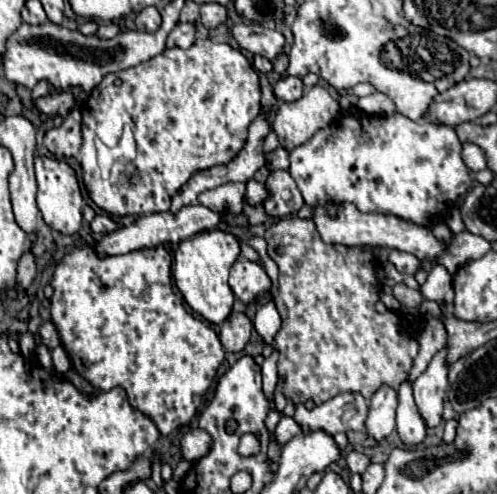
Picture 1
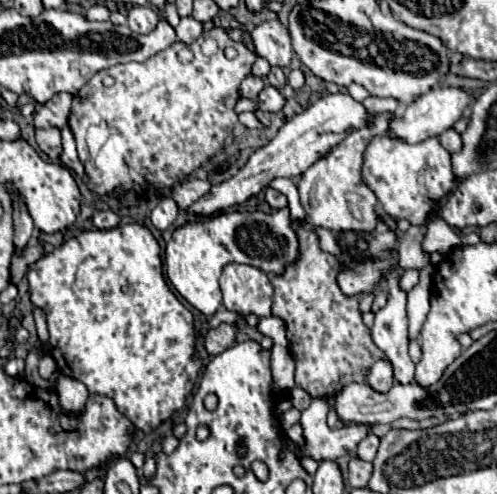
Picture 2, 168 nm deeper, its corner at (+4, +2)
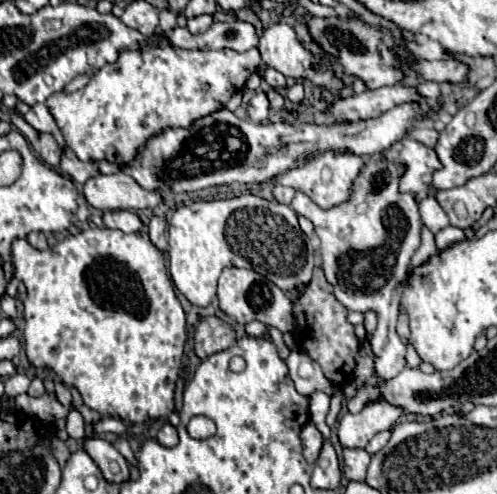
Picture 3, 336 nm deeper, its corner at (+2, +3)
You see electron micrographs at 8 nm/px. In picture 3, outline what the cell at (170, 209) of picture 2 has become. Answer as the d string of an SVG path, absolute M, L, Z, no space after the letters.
M152 216L152 220L150 220L150 240L162 252L166 252L166 248L168 248L164 232L166 232L166 218L164 216Z

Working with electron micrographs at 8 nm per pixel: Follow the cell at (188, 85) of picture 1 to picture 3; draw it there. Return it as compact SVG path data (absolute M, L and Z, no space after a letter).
M148 46L138 52L122 52L114 64L102 66L84 88L72 94L56 92L46 100L46 104L64 134L66 146L74 150L82 162L110 160L118 166L128 166L150 138L168 128L190 128L192 122L224 108L230 96L242 90L248 76L258 72L260 66L262 58L258 48L250 48L248 52L232 52L230 48L176 50L172 46Z

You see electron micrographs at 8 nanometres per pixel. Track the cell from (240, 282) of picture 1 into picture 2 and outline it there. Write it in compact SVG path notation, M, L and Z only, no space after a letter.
M230 263L220 277L220 289L224 307L236 313L252 313L258 317L270 317L272 311L272 283L268 275L250 265Z

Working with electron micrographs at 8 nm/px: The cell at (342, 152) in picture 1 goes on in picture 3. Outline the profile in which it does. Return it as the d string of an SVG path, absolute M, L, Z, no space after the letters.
M404 136L392 144L392 148L384 150L380 158L392 160L392 164L404 168L400 176L400 192L410 192L416 202L428 198L432 176L436 170L440 170L440 160L434 148L428 148L410 136Z

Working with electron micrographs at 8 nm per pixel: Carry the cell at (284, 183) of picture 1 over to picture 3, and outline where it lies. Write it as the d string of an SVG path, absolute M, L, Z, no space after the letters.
M274 186L274 188L272 188L272 194L274 194L274 198L276 198L280 204L290 204L294 192L296 192L294 188L286 188L286 186Z

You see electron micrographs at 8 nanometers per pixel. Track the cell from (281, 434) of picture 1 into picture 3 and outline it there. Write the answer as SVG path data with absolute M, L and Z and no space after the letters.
M308 422L300 432L300 440L302 440L302 450L304 450L306 462L314 464L318 460L320 448L322 448L322 434L318 432L318 428L312 422Z

